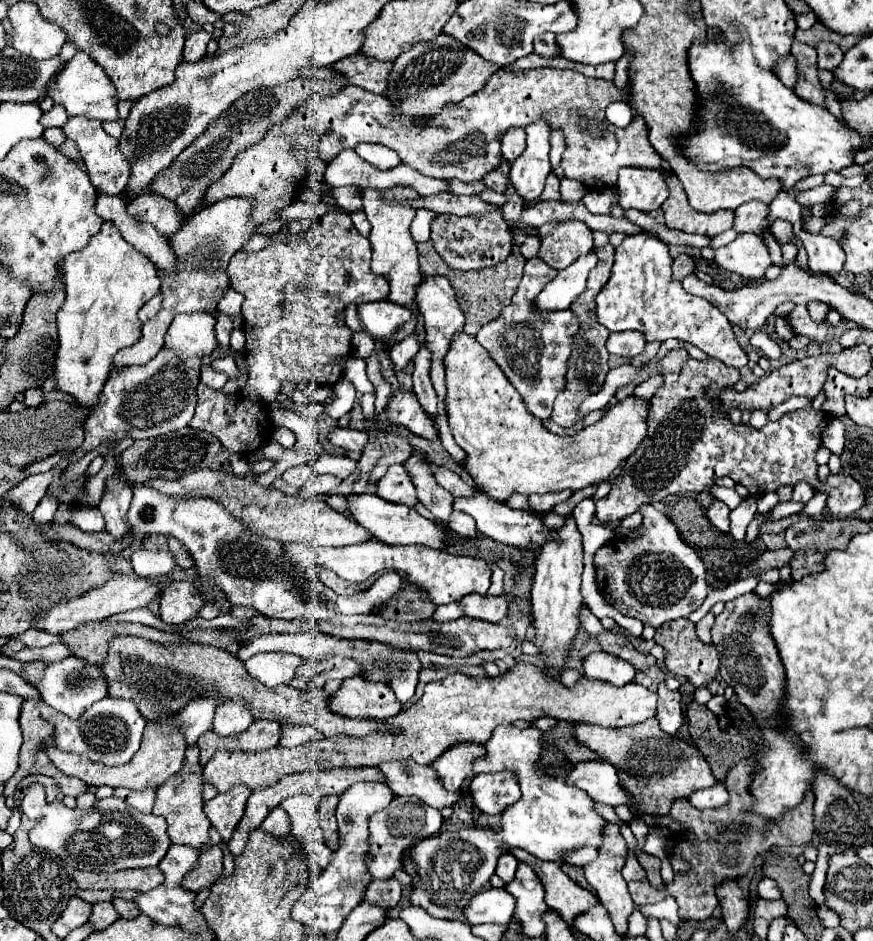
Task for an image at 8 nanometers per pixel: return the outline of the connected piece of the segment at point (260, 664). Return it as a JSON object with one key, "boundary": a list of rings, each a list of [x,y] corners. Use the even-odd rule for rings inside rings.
{"boundary":[[[259,653],[245,661],[247,673],[267,687],[289,685],[299,665],[301,657],[289,653]]]}

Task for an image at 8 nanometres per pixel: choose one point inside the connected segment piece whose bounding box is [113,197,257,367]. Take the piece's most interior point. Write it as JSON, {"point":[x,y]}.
{"point":[203,246]}

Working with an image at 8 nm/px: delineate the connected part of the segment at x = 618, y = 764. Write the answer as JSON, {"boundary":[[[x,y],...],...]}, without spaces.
{"boundary":[[[651,717],[631,727],[611,729],[589,723],[577,723],[573,727],[573,737],[581,745],[595,751],[599,759],[611,763],[619,771],[623,787],[635,799],[635,803],[629,805],[633,815],[637,815],[639,811],[647,811],[649,815],[667,815],[675,799],[689,797],[691,793],[705,787],[713,787],[717,783],[699,749],[683,743],[675,735],[661,731],[657,717]]]}

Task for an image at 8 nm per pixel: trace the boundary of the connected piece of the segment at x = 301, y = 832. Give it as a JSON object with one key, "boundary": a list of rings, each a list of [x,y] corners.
{"boundary":[[[295,795],[281,805],[291,819],[291,833],[305,845],[307,859],[321,869],[327,869],[333,851],[327,847],[319,827],[319,799],[321,797],[317,795]]]}

